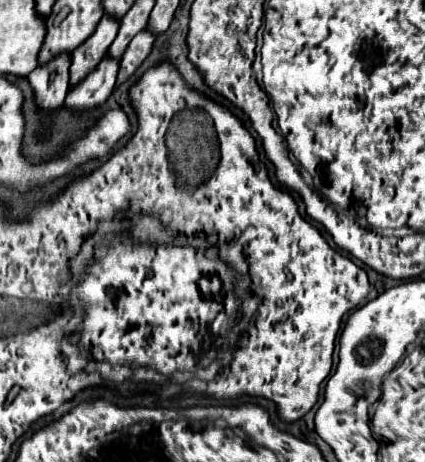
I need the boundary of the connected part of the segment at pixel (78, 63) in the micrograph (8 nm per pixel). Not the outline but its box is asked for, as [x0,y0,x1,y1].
[70,16,118,88]

